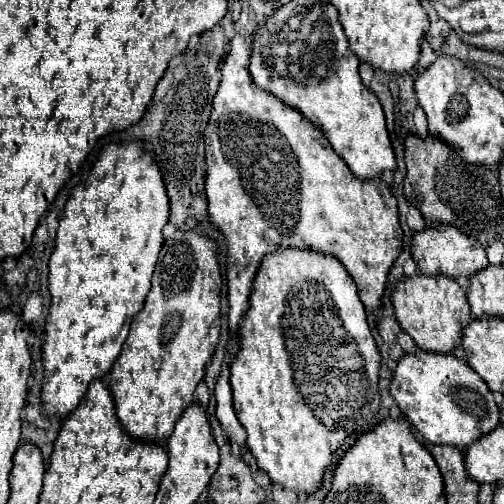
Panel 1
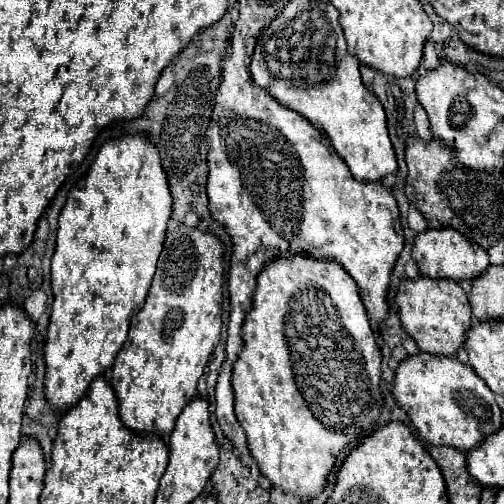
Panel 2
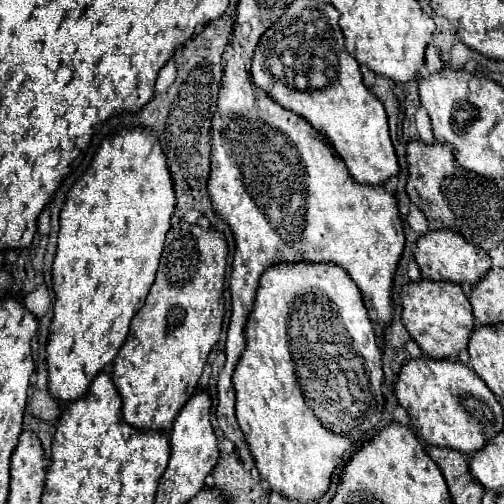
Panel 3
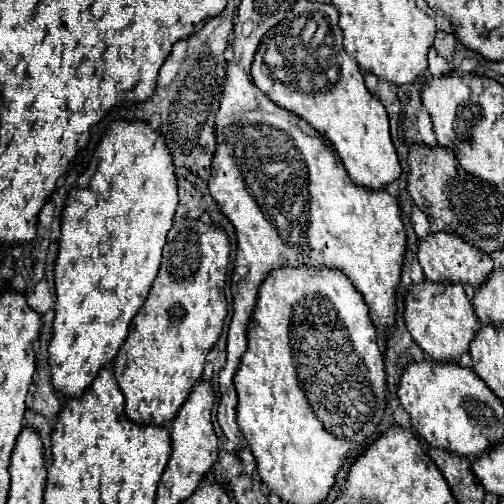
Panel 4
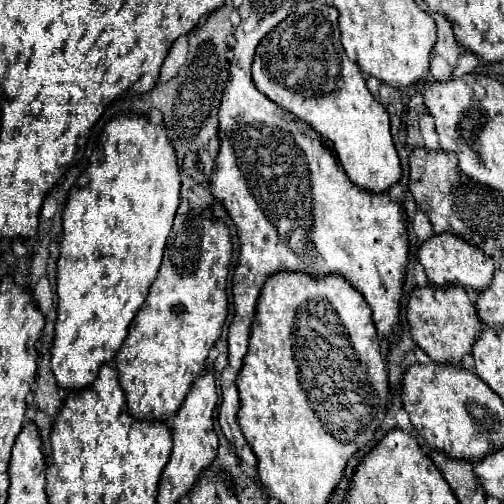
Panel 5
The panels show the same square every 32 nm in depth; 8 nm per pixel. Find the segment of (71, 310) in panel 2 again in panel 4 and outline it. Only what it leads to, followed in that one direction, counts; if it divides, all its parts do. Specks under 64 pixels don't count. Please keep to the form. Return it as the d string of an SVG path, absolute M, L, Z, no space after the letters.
M140 122L112 124L96 148L94 160L68 192L62 210L62 234L54 262L56 318L48 344L48 364L52 388L64 398L82 396L98 376L98 370L108 366L118 354L118 348L128 336L130 320L142 308L156 278L176 206L176 174L172 172L172 158L168 156L168 148L164 148L164 140L160 140L160 132Z

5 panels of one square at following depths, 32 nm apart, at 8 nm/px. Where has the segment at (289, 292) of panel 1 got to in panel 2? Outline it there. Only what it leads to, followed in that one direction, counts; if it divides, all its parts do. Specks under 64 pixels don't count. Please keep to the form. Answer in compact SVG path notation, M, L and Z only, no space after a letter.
M304 252L274 256L272 260L268 260L264 264L262 272L256 278L256 292L252 296L252 310L246 314L244 324L242 324L242 340L244 340L244 348L232 366L232 388L234 388L236 418L242 424L242 428L246 430L250 454L258 462L260 472L272 482L272 486L280 486L284 492L292 492L302 500L314 498L324 490L326 476L332 470L336 456L340 456L340 452L346 446L350 446L352 440L360 440L360 438L374 432L376 420L378 420L380 408L382 408L382 394L380 394L380 386L378 386L380 384L380 360L382 360L382 356L380 356L378 344L374 340L372 328L368 324L366 308L360 300L356 282L336 260L314 258L314 256L304 254Z

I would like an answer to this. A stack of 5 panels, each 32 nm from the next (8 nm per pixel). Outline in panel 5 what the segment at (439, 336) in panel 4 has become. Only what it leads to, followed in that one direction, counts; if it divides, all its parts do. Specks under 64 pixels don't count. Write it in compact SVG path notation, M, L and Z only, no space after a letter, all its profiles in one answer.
M430 282L424 288L416 286L408 298L406 320L414 342L438 364L460 364L482 330L476 308L462 286L432 286Z

